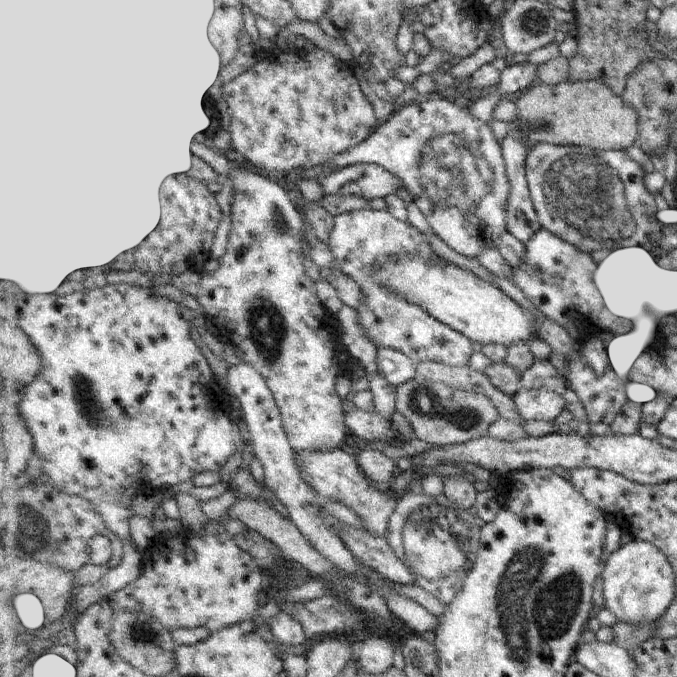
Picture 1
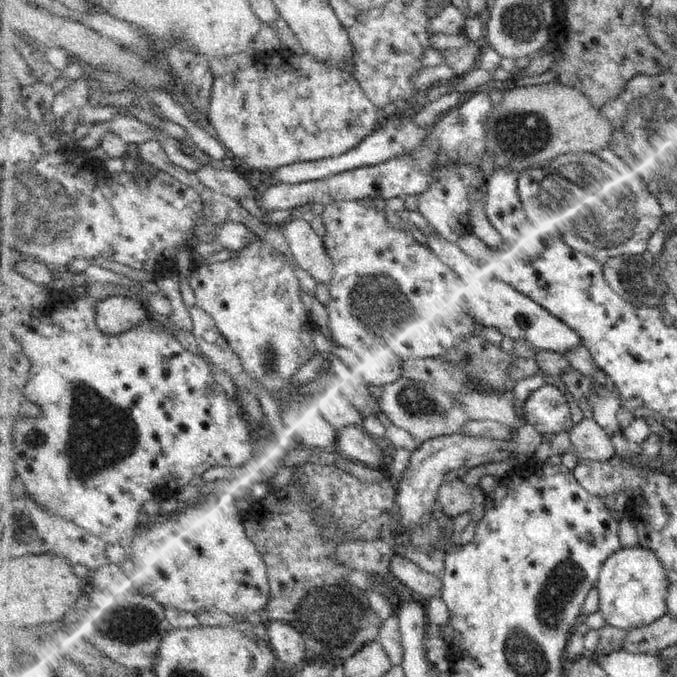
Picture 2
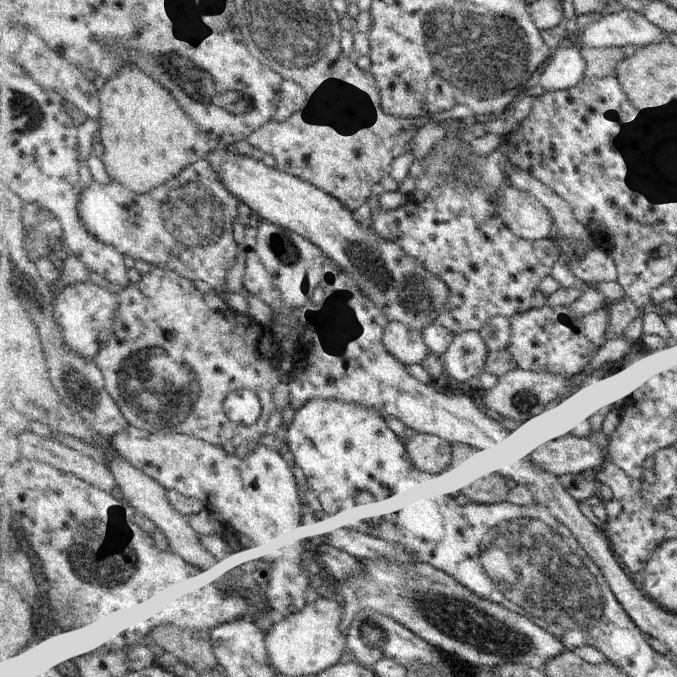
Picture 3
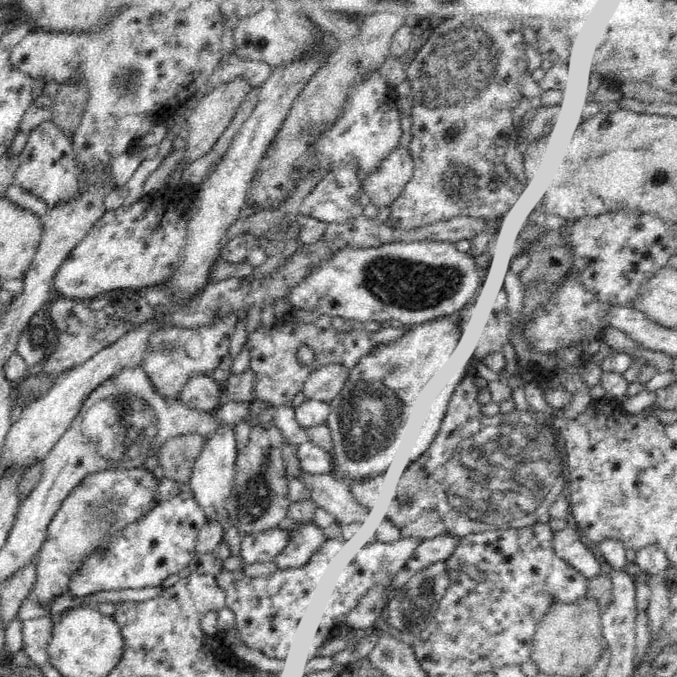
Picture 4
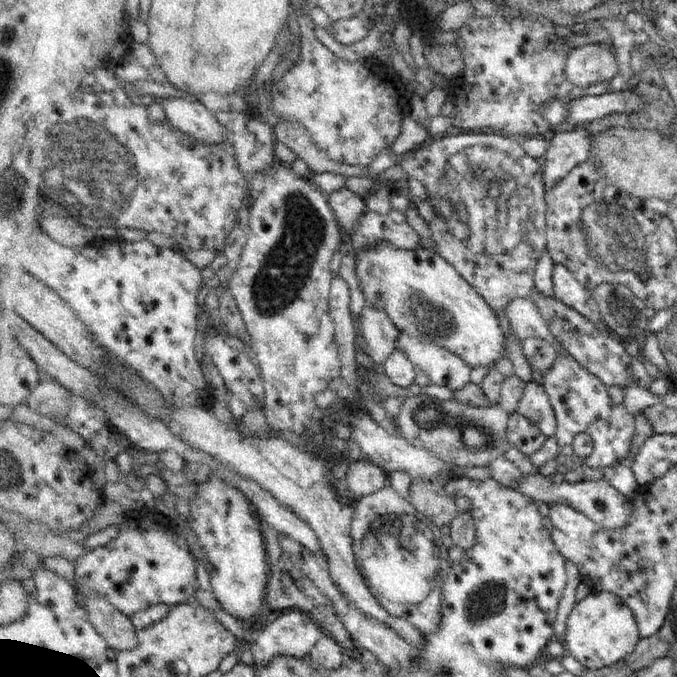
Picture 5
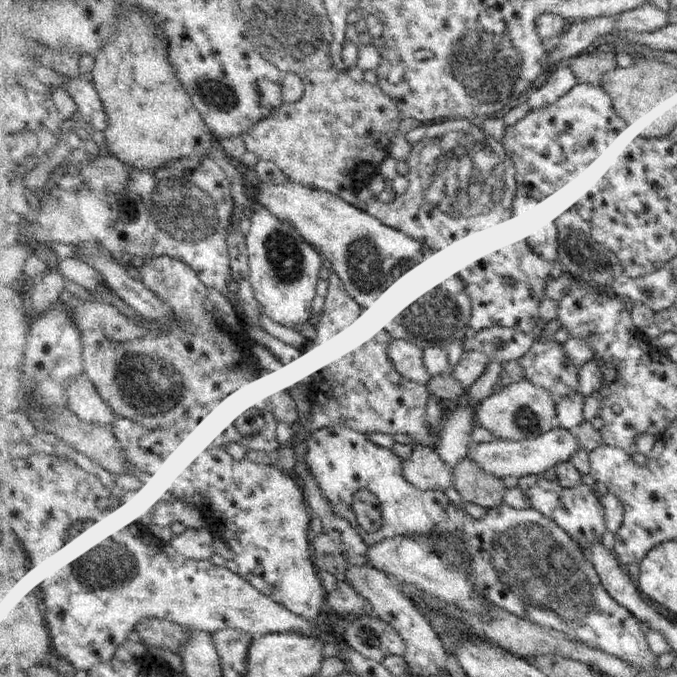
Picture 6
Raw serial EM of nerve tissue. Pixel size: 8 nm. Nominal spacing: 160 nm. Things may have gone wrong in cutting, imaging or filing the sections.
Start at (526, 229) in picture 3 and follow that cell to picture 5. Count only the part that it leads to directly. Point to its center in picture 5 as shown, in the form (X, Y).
(568, 290)

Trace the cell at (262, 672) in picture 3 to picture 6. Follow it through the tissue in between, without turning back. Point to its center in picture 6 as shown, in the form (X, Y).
(233, 646)

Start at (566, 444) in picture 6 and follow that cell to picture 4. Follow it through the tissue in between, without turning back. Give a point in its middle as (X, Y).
(212, 481)

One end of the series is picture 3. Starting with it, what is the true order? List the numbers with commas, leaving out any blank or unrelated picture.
3, 6, 4, 5, 1, 2

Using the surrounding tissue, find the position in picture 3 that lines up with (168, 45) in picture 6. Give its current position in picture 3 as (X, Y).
(170, 44)

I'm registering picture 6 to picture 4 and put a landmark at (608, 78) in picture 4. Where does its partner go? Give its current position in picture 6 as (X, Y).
(55, 78)

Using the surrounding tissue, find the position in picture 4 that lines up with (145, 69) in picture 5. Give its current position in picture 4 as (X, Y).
(587, 113)

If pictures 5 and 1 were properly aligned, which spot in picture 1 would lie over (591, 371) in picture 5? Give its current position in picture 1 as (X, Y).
(593, 325)

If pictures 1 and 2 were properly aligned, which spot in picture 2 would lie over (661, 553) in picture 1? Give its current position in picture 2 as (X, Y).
(665, 550)

